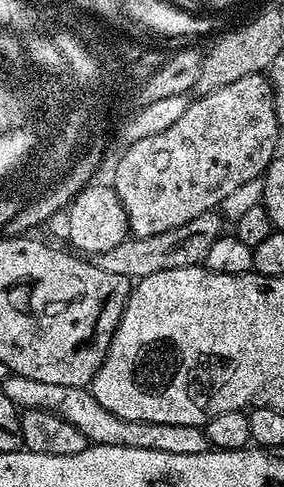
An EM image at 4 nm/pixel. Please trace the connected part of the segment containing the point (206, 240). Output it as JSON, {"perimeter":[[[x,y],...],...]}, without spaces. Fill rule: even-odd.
{"perimeter":[[[218,211],[206,212],[197,218],[193,218],[193,222],[185,222],[185,226],[177,226],[177,230],[165,230],[165,234],[153,234],[149,238],[131,236],[122,240],[117,246],[113,246],[113,250],[105,250],[105,254],[94,257],[93,262],[101,270],[109,270],[109,274],[128,276],[133,282],[137,282],[149,274],[158,274],[160,270],[193,268],[203,264],[205,254],[209,254],[213,242],[217,242],[217,238],[224,235],[225,228],[223,226],[225,226],[225,220]]]}

